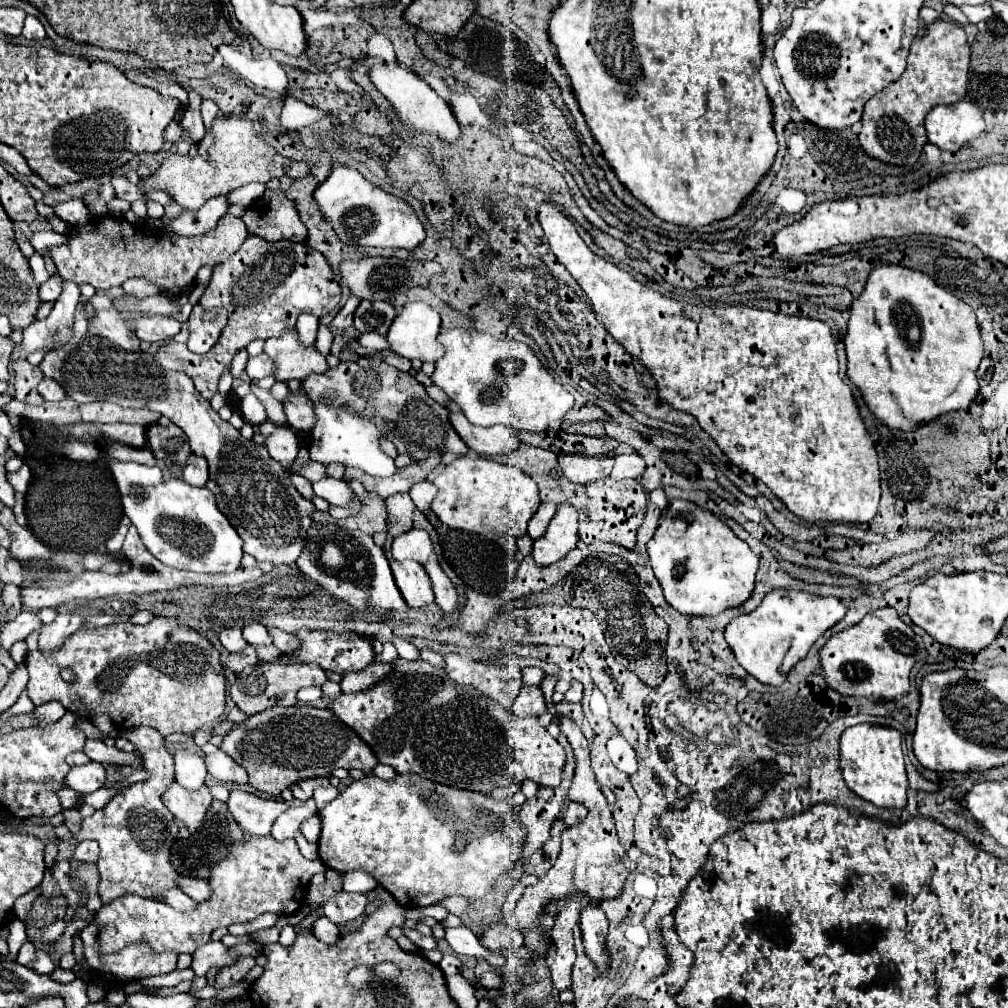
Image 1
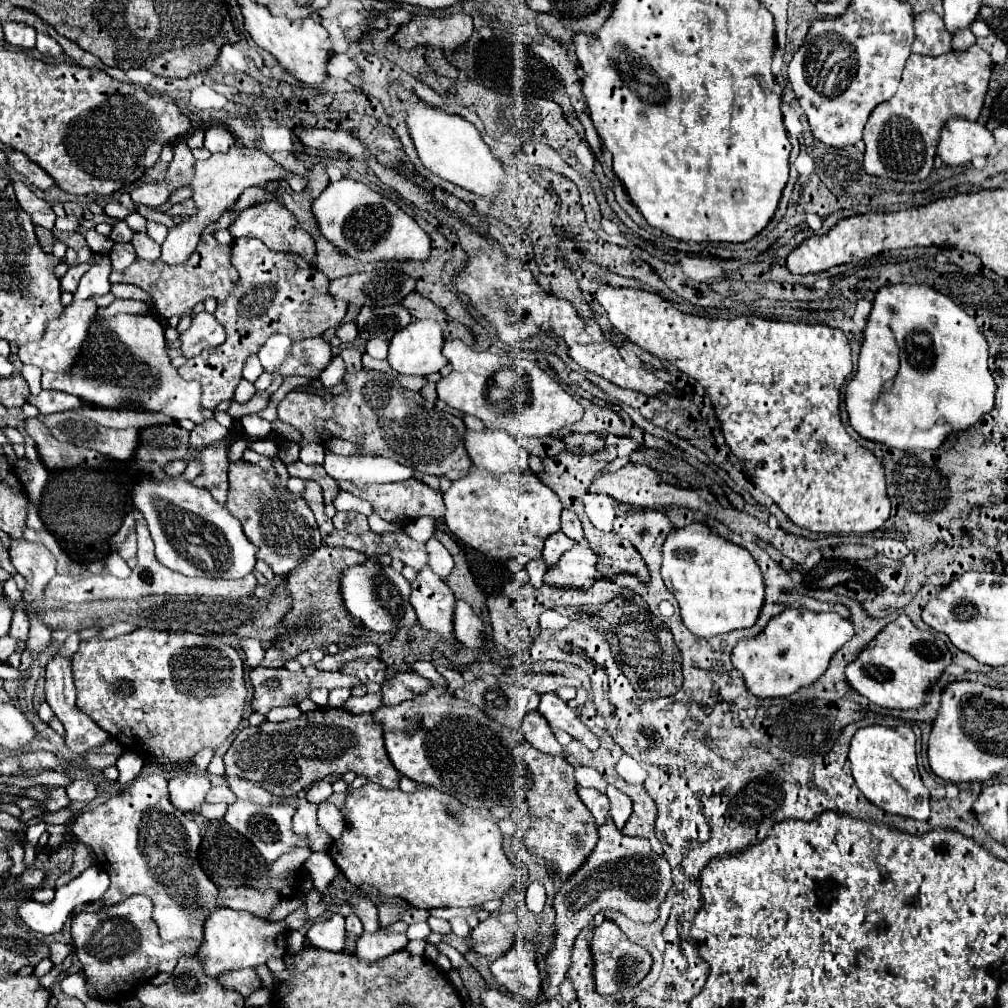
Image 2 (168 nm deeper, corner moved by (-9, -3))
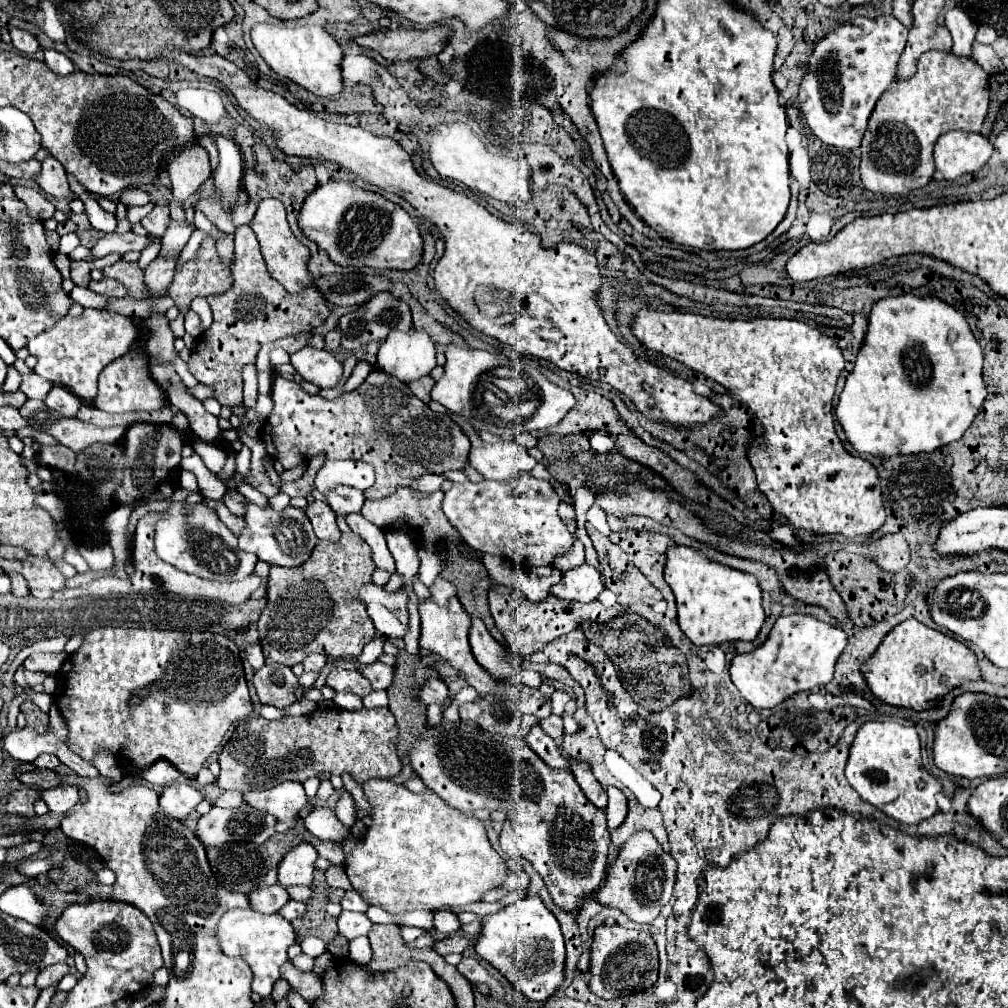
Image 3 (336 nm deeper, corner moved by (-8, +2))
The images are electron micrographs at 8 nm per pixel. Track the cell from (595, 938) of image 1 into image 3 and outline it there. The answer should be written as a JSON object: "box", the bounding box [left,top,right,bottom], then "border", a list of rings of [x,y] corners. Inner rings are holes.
{"box":[590,924,658,998],"border":[[[602,924],[594,930],[590,948],[590,990],[600,998],[620,998],[650,988],[658,978],[658,950],[648,932],[626,930],[618,924]]]}

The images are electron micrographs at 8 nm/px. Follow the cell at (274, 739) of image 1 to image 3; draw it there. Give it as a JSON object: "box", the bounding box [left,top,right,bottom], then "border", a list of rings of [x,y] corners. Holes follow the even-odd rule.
{"box":[218,706,402,792],"border":[[[338,706],[318,708],[306,716],[284,716],[280,720],[250,718],[236,726],[232,738],[220,752],[218,786],[246,792],[248,788],[270,788],[282,780],[304,782],[322,772],[348,772],[358,784],[370,778],[392,780],[402,764],[396,752],[398,728],[388,708],[342,710]]]}

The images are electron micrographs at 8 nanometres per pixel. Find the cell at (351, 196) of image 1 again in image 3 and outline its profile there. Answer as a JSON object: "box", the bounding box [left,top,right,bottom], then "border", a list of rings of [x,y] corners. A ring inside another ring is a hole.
{"box":[300,180,424,270],"border":[[[330,180],[318,186],[300,210],[304,234],[324,248],[332,262],[340,266],[370,266],[390,270],[412,270],[424,250],[424,242],[414,220],[394,202],[376,192],[368,192],[352,182]]]}

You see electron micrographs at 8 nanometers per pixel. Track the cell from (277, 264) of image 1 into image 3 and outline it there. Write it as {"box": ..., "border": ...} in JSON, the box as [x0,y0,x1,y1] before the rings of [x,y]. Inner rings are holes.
{"box":[188,226,330,406],"border":[[[248,226],[236,228],[234,260],[232,260],[234,284],[226,294],[208,296],[208,304],[214,314],[212,326],[198,338],[196,348],[188,360],[190,374],[204,386],[214,390],[214,398],[224,406],[242,404],[242,366],[254,364],[256,354],[262,344],[274,342],[278,338],[294,336],[298,332],[310,332],[324,324],[330,316],[330,306],[324,296],[308,286],[300,294],[288,294],[282,284],[278,284],[262,260],[258,240]]]}

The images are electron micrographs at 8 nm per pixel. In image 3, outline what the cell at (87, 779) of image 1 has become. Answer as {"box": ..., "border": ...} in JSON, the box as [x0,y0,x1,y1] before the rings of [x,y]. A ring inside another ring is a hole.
{"box":[40,784,80,814],"border":[[[62,784],[60,788],[40,792],[40,798],[48,804],[50,812],[66,814],[66,812],[70,812],[70,810],[78,804],[78,800],[80,800],[80,792],[78,792],[78,788],[76,788],[76,786]]]}

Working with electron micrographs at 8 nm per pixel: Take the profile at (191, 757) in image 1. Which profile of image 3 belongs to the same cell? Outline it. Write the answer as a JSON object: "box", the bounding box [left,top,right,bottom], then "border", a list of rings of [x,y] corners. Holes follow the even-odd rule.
{"box":[160,780,204,820],"border":[[[176,780],[164,788],[160,794],[160,808],[166,816],[176,820],[186,820],[186,816],[204,800],[202,792],[184,780]]]}

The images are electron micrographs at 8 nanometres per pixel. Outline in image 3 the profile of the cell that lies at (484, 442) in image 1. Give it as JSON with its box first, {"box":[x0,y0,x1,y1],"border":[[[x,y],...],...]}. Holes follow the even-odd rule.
{"box":[470,440,536,480],"border":[[[500,440],[472,448],[470,466],[476,468],[484,478],[510,480],[520,472],[530,472],[536,466],[536,460],[514,440]]]}

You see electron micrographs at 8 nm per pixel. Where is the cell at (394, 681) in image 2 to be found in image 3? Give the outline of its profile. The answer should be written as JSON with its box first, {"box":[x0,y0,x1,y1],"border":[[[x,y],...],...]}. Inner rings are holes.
{"box":[418,678,448,706],"border":[[[428,678],[418,690],[418,700],[422,700],[422,704],[426,706],[432,702],[442,704],[446,698],[448,698],[448,686],[440,678]]]}

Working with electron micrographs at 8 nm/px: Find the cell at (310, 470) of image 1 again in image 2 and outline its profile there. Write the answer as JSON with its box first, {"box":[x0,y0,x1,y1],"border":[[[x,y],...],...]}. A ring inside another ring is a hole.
{"box":[339,479,445,519],"border":[[[407,479],[407,481],[399,481],[399,483],[383,483],[383,485],[369,485],[369,487],[355,487],[355,485],[343,485],[339,483],[339,487],[343,491],[353,493],[355,497],[361,497],[365,501],[371,503],[373,513],[377,513],[381,519],[417,519],[417,517],[433,517],[433,519],[443,519],[445,513],[445,505],[443,505],[443,497],[439,491],[433,491],[431,487],[427,487],[425,483],[419,483],[417,479]]]}

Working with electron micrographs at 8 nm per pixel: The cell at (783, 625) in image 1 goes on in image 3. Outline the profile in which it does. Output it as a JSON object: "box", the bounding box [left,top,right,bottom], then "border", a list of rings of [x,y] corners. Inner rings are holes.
{"box":[730,614,848,708],"border":[[[808,614],[780,616],[766,638],[766,644],[752,652],[736,654],[730,666],[730,676],[740,694],[756,708],[774,708],[796,692],[812,690],[828,684],[834,676],[834,664],[848,644],[848,634]]]}

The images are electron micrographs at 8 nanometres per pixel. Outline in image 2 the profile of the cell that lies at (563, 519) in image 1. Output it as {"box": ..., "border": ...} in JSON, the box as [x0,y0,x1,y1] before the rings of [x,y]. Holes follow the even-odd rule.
{"box":[545,545,599,591],"border":[[[575,545],[571,551],[563,553],[559,563],[547,571],[545,585],[557,589],[579,589],[587,591],[599,579],[597,557],[591,549]]]}

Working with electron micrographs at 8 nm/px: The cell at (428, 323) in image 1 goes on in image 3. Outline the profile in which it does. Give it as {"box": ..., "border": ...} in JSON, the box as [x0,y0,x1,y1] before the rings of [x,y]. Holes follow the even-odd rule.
{"box":[378,328,436,382],"border":[[[418,328],[410,332],[390,332],[380,344],[378,366],[402,382],[422,378],[436,366],[434,342]]]}

